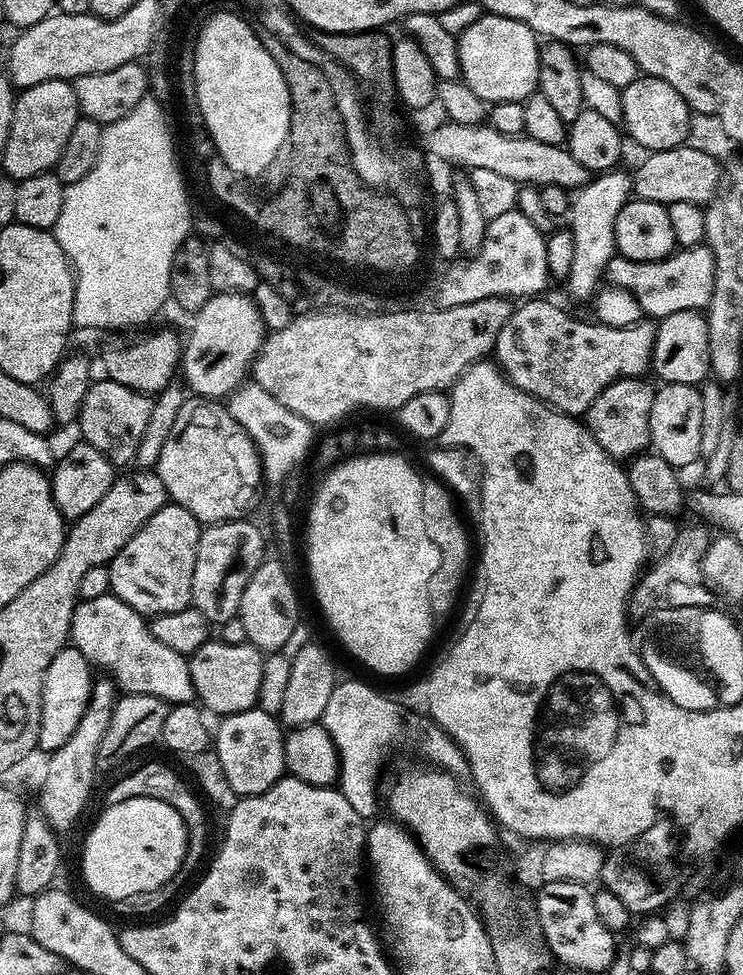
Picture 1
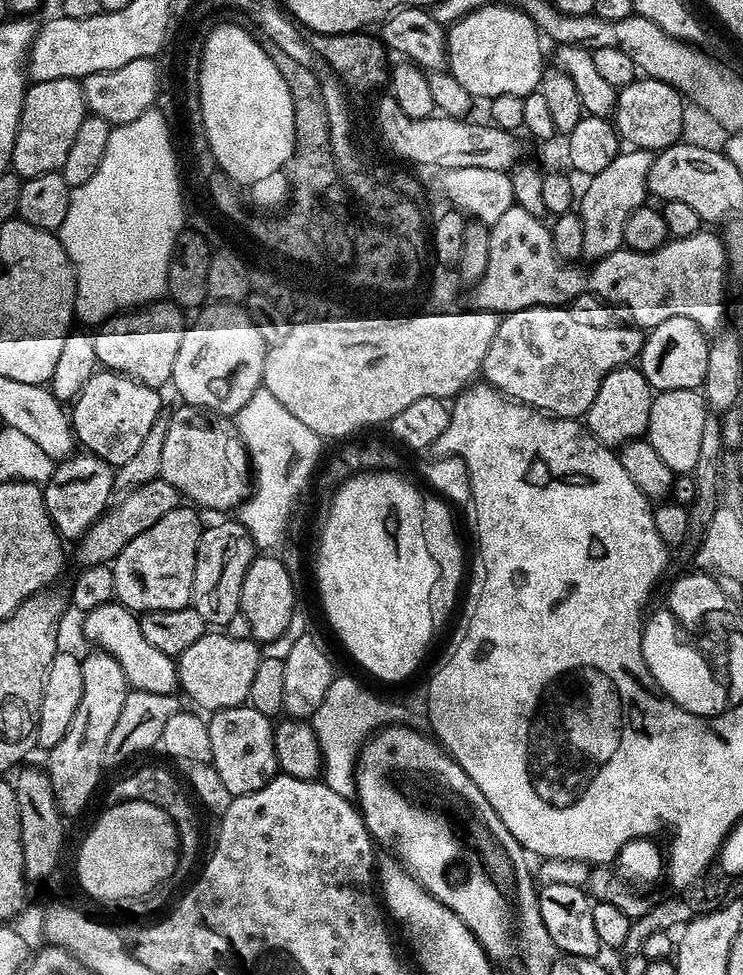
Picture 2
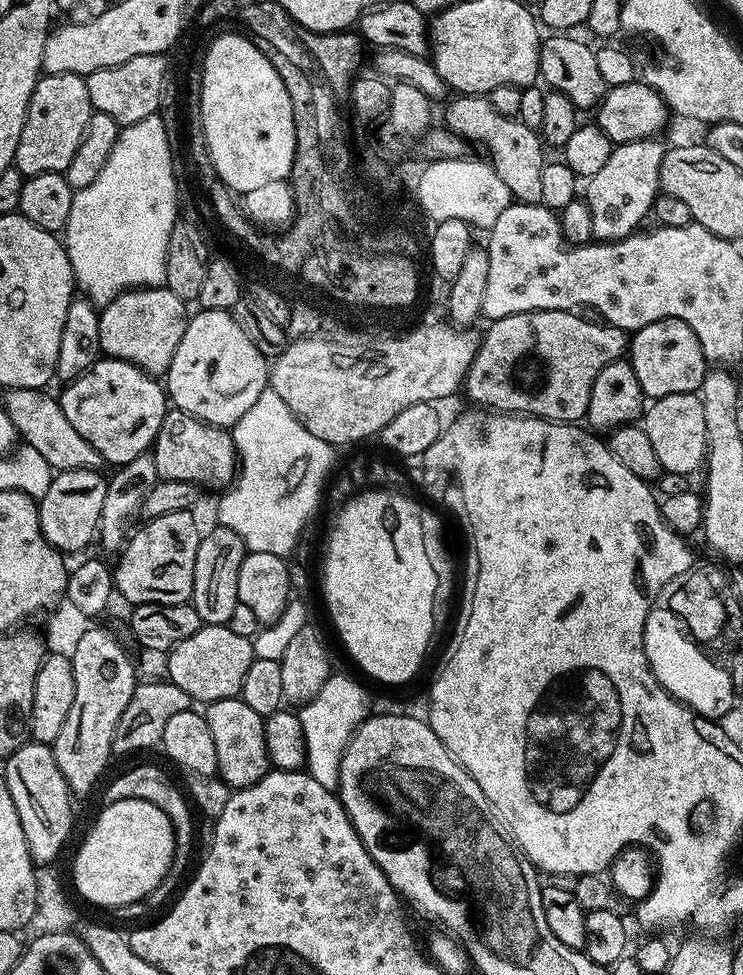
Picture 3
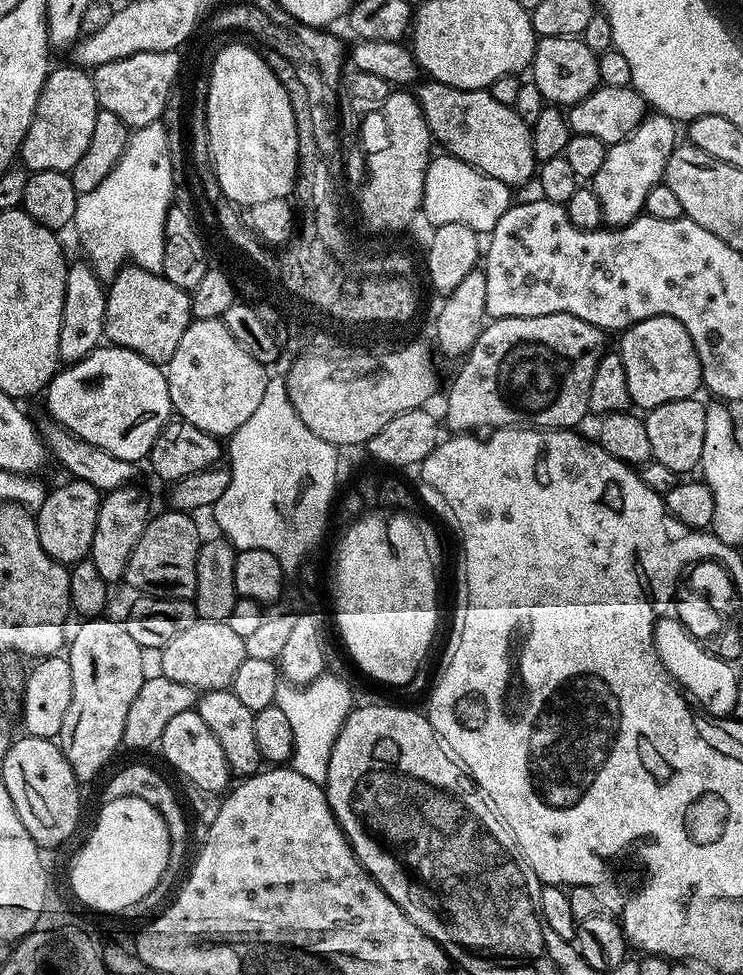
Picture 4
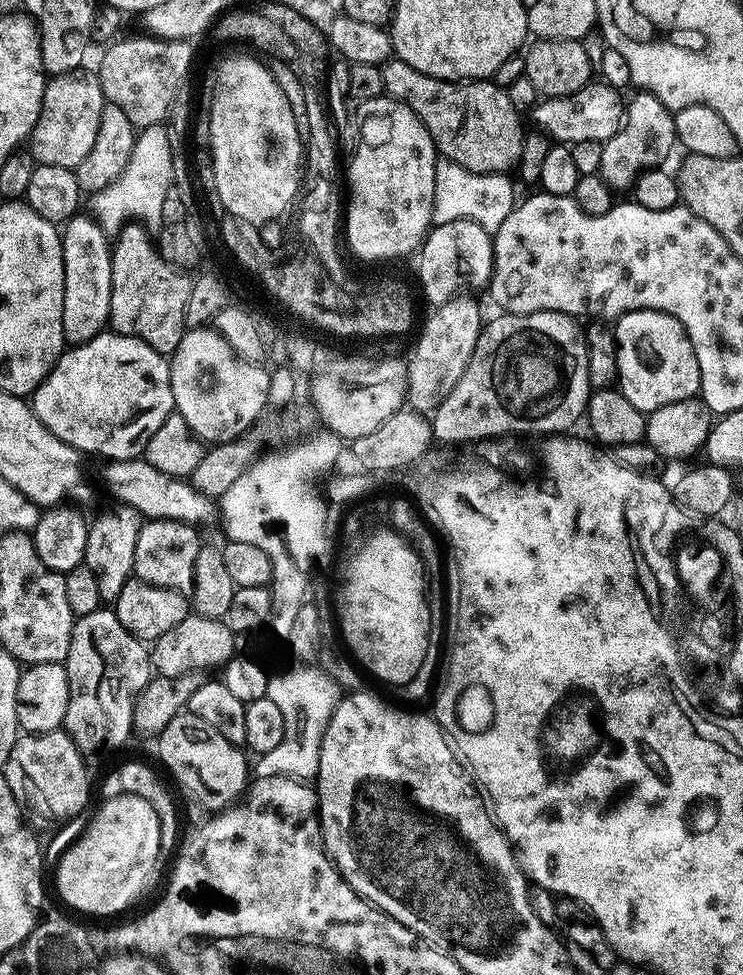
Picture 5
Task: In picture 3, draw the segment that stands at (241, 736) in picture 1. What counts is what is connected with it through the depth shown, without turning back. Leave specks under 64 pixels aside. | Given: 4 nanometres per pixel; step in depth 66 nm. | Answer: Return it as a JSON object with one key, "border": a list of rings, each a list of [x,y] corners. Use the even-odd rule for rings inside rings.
{"border":[[[239,697],[219,699],[205,707],[203,717],[216,746],[217,773],[229,788],[235,790],[252,786],[268,773],[271,764],[266,750],[265,719],[245,704],[244,700]]]}

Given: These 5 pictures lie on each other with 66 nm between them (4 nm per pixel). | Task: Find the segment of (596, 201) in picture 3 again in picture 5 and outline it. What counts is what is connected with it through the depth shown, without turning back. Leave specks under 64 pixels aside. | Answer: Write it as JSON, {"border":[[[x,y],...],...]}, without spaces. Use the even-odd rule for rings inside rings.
{"border":[[[640,90],[635,94],[637,96],[633,100],[627,101],[624,121],[618,134],[614,134],[614,138],[603,143],[602,162],[598,174],[614,190],[631,189],[640,173],[663,165],[668,151],[672,147],[675,149],[678,144],[673,109],[663,104],[652,92]]]}

